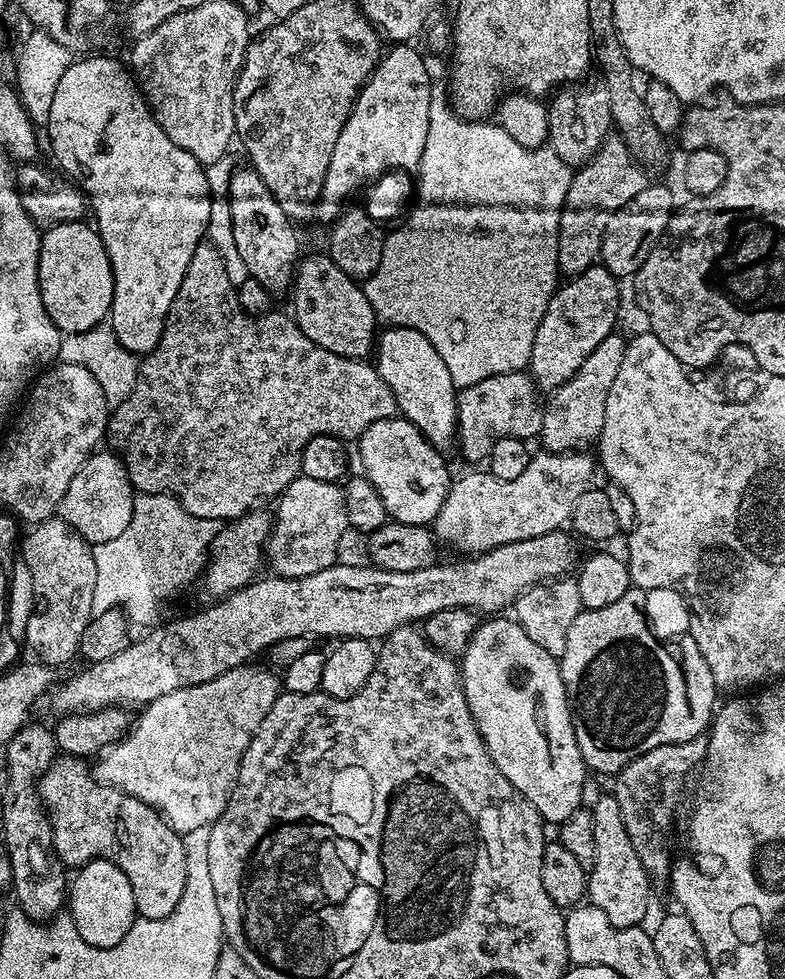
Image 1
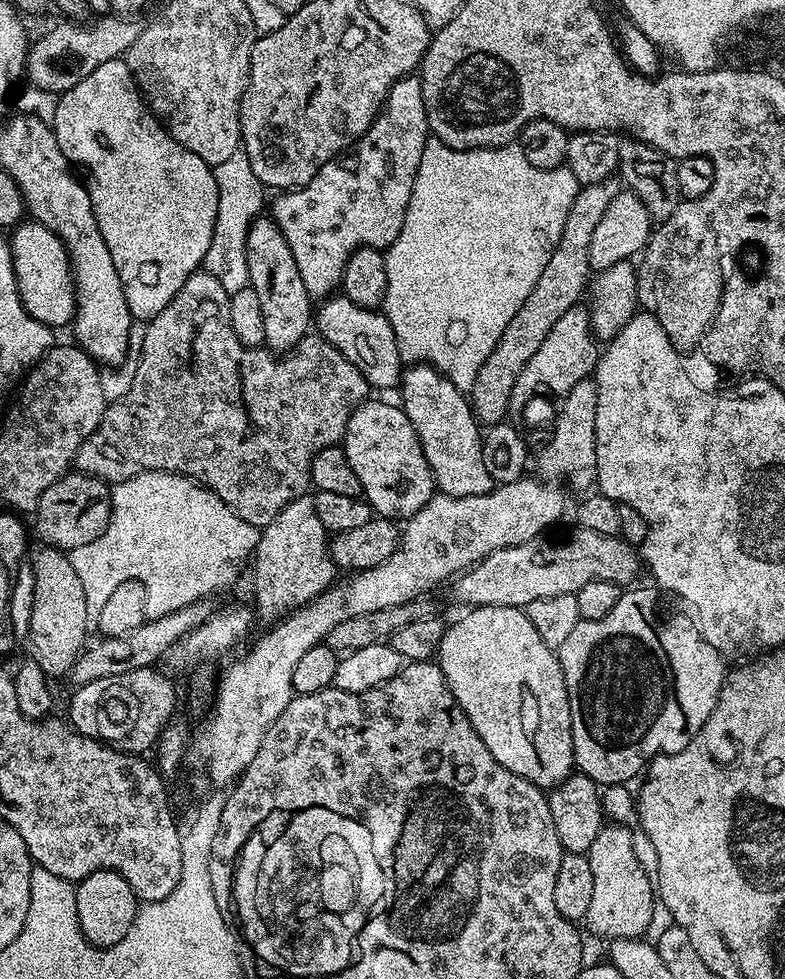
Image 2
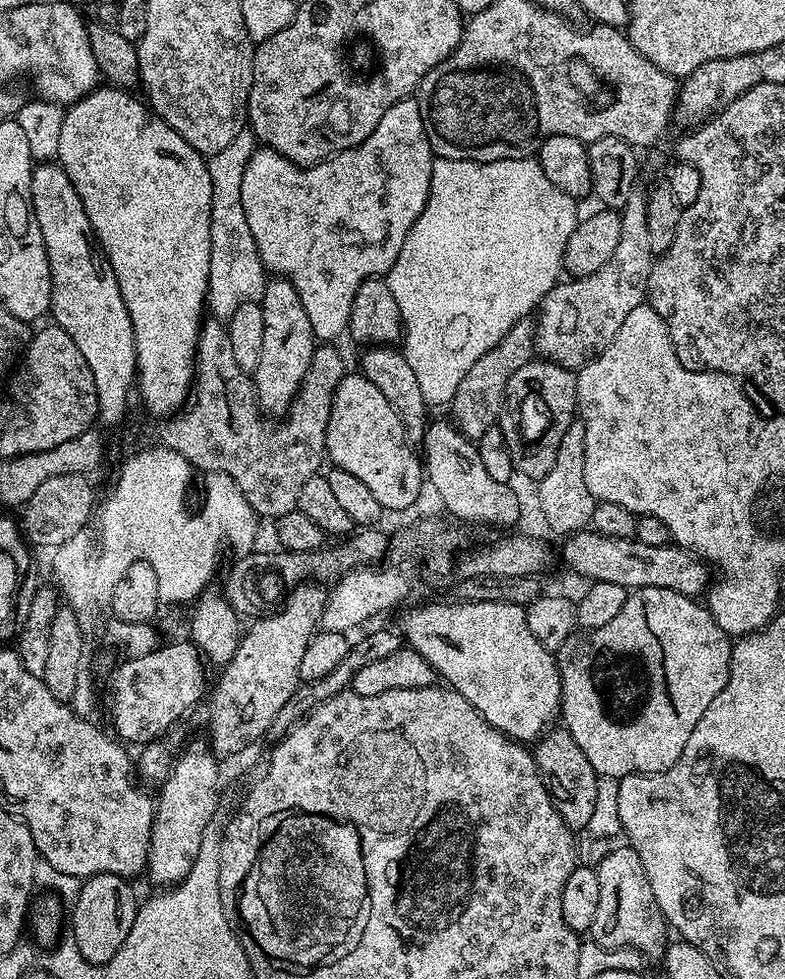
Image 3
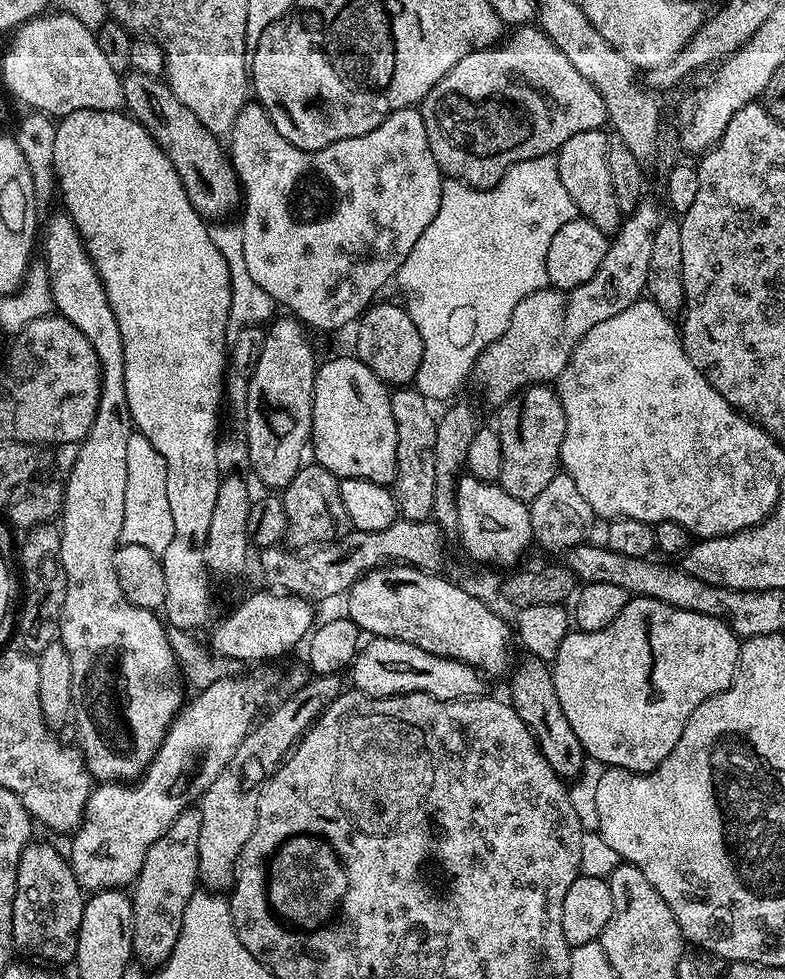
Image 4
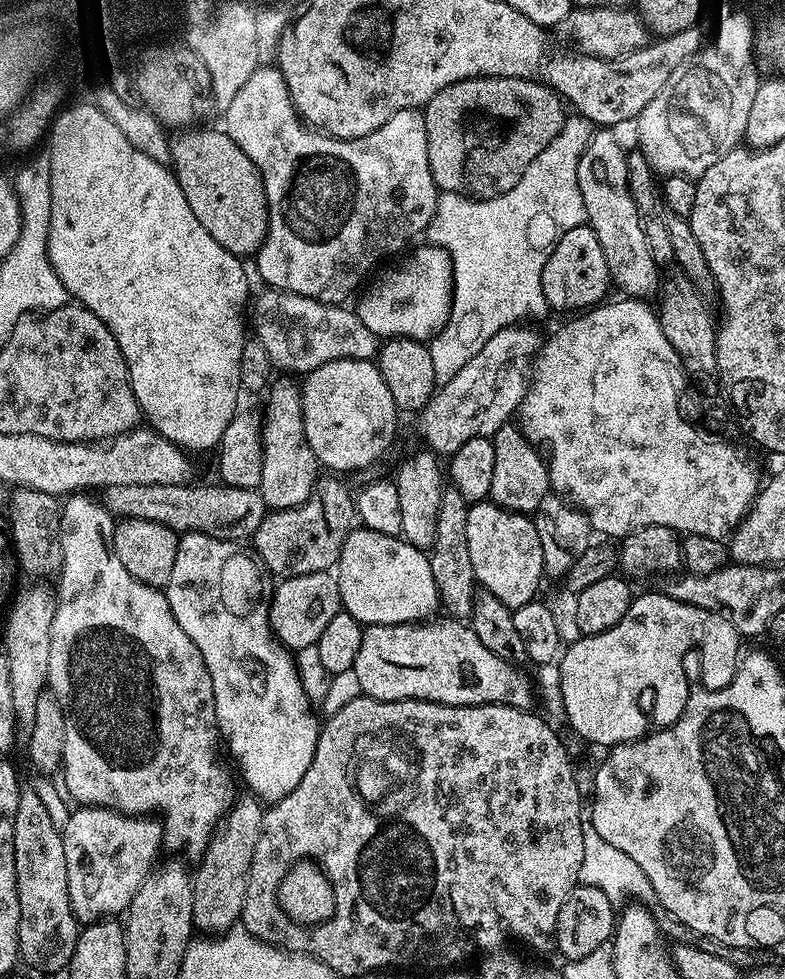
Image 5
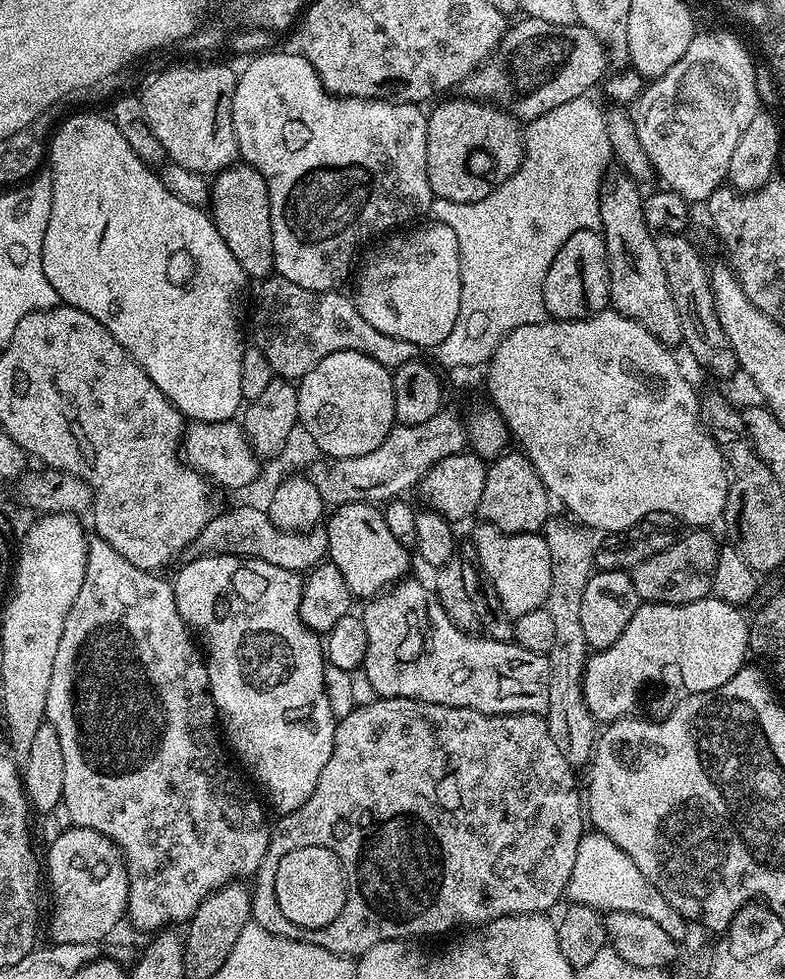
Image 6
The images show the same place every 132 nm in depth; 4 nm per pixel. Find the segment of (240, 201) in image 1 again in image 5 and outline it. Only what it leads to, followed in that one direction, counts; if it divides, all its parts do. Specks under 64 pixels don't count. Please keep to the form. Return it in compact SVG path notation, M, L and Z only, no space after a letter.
M277 379L267 389L268 401L262 407L264 426L264 453L262 454L262 482L258 491L269 509L302 506L310 498L318 479L318 461L304 433L304 415L300 401L301 389L291 384L291 379Z

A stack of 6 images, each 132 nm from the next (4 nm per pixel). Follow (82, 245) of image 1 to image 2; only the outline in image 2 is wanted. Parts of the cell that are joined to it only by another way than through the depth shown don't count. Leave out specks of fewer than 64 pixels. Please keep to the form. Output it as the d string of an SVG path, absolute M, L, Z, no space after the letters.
M21 222L11 229L10 243L12 245L14 274L18 282L18 294L22 298L22 306L34 319L45 324L47 328L67 329L76 314L76 284L72 280L72 263L62 238L58 238L58 234L54 234L54 230L46 230L46 226L41 224Z

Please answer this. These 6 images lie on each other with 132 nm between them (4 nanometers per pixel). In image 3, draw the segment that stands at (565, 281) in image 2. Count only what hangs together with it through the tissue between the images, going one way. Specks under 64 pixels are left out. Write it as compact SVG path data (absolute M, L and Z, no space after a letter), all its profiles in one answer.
M531 319L519 320L503 338L494 345L470 370L466 373L466 378L458 382L458 390L454 390L454 398L450 405L451 423L455 424L459 432L468 440L478 442L486 430L497 427L500 419L500 408L504 405L504 395L506 394L506 382L510 382L510 374L522 366L526 366L528 361L533 359L536 351L536 326Z

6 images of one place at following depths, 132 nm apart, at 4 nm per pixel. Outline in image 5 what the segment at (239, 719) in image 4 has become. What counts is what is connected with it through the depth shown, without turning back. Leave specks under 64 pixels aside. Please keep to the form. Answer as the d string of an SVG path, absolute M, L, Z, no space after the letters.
M80 806L75 810L68 825L62 828L66 874L70 882L70 906L77 921L87 926L127 913L134 894L138 894L142 882L154 871L156 855L162 852L164 826L156 818L124 816L109 808Z

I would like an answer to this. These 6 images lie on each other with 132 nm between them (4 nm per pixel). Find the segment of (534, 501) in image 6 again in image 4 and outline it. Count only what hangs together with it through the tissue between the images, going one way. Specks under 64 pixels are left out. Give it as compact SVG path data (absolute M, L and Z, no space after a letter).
M531 384L529 388L521 388L513 394L506 403L499 405L494 421L495 427L500 434L502 442L502 474L499 478L500 487L519 500L530 502L546 490L546 485L550 483L550 478L554 478L561 471L560 447L562 438L566 434L566 414L562 410L562 402L555 387L546 384Z

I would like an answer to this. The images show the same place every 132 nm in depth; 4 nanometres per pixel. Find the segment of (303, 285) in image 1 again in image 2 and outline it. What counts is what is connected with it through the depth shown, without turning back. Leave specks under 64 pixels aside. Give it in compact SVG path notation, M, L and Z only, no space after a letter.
M333 294L315 309L314 328L318 335L330 342L330 346L334 346L334 350L344 355L346 362L354 362L354 366L358 366L373 389L395 389L399 385L406 365L400 357L394 326L390 326L383 311L363 308L350 302L350 298L343 294Z

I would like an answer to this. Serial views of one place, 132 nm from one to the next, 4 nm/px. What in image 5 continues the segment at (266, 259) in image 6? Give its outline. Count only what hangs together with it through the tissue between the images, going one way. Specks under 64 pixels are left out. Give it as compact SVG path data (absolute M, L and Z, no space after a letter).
M196 127L177 131L169 139L172 169L186 195L186 202L198 222L223 249L241 258L253 257L265 241L269 222L260 171L227 132L219 127Z

